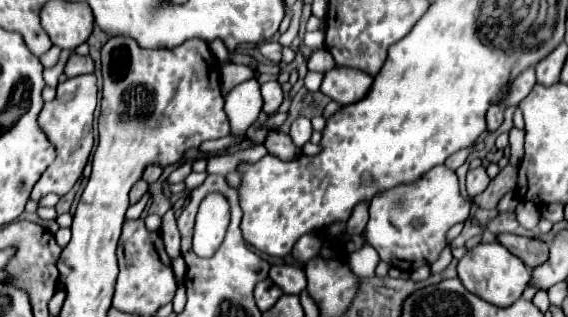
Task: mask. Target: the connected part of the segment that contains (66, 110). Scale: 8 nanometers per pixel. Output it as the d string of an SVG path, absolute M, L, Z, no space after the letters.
M85 74L85 76L75 76L67 78L57 86L57 98L53 102L47 102L39 114L39 124L47 132L49 140L57 148L57 158L51 164L51 168L45 170L45 174L39 178L35 184L31 198L39 202L45 194L55 192L57 196L65 196L75 182L79 180L91 148L93 148L93 112L97 106L97 78L95 74Z

